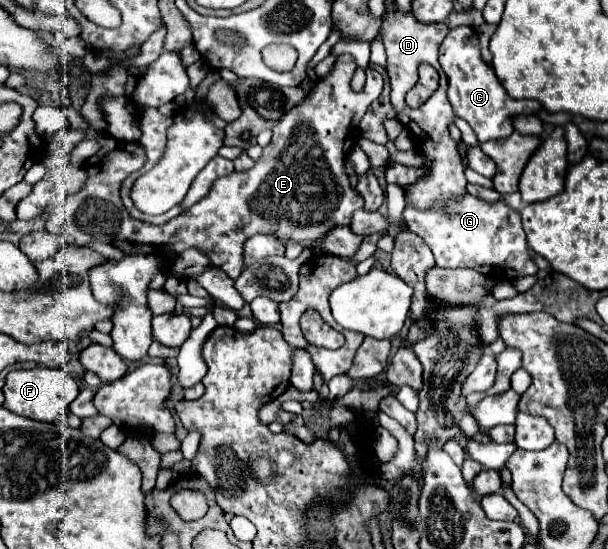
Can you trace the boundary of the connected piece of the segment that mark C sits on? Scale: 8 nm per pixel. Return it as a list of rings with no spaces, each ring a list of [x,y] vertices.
[[[455,27],[447,33],[443,45],[439,45],[439,63],[449,77],[449,103],[455,115],[471,125],[479,143],[509,137],[513,133],[515,115],[535,115],[543,109],[537,101],[515,101],[505,93],[493,69],[481,59],[479,39],[473,27]]]

